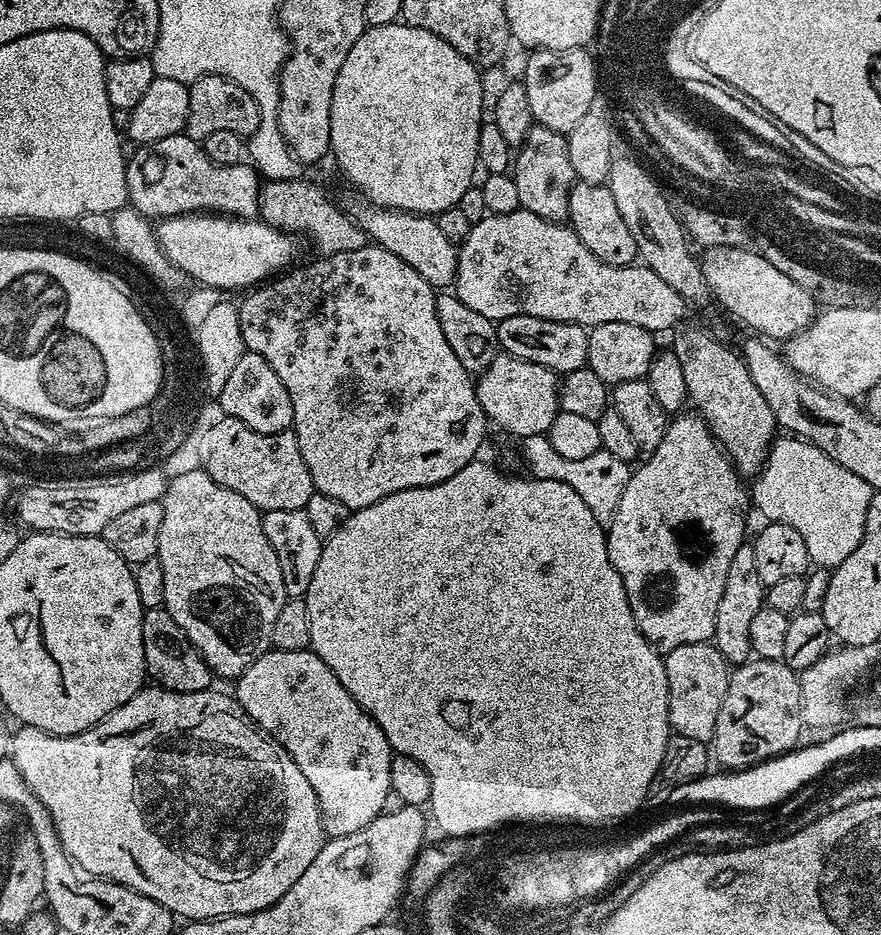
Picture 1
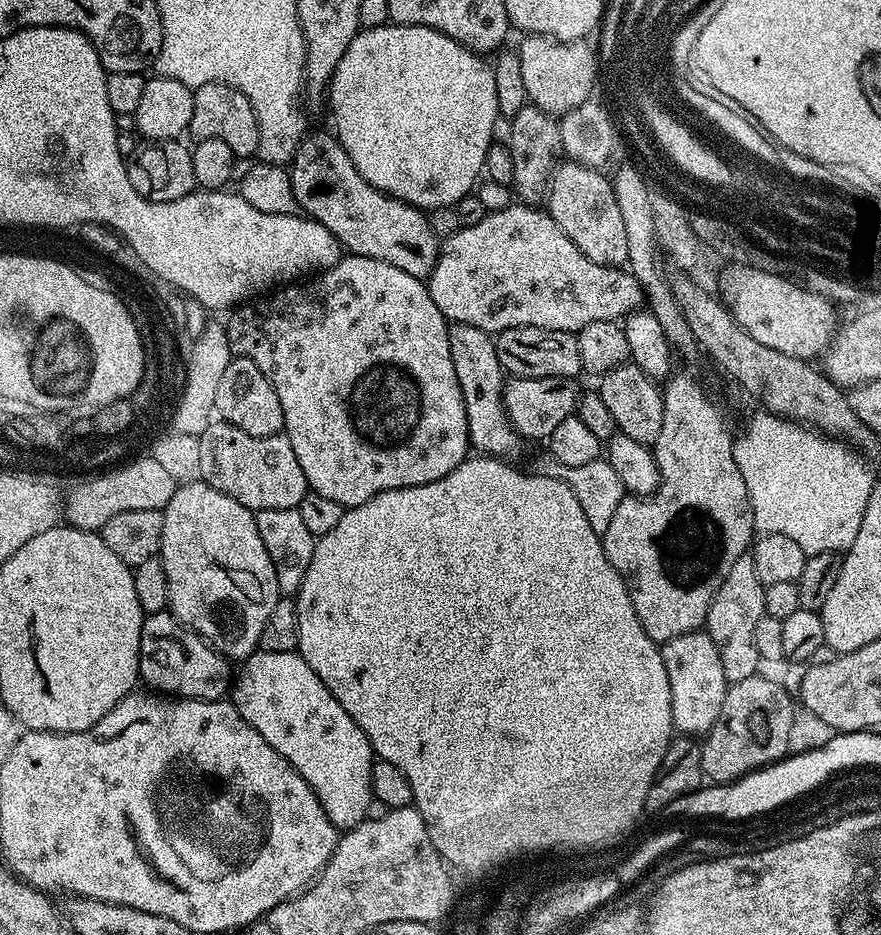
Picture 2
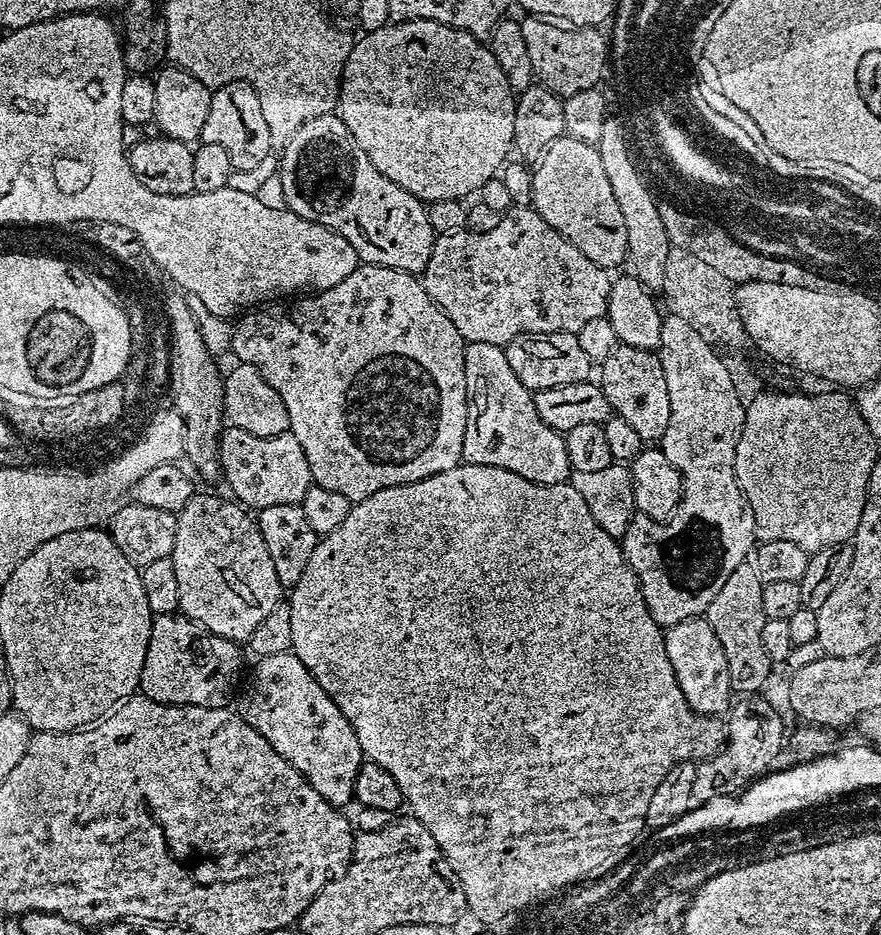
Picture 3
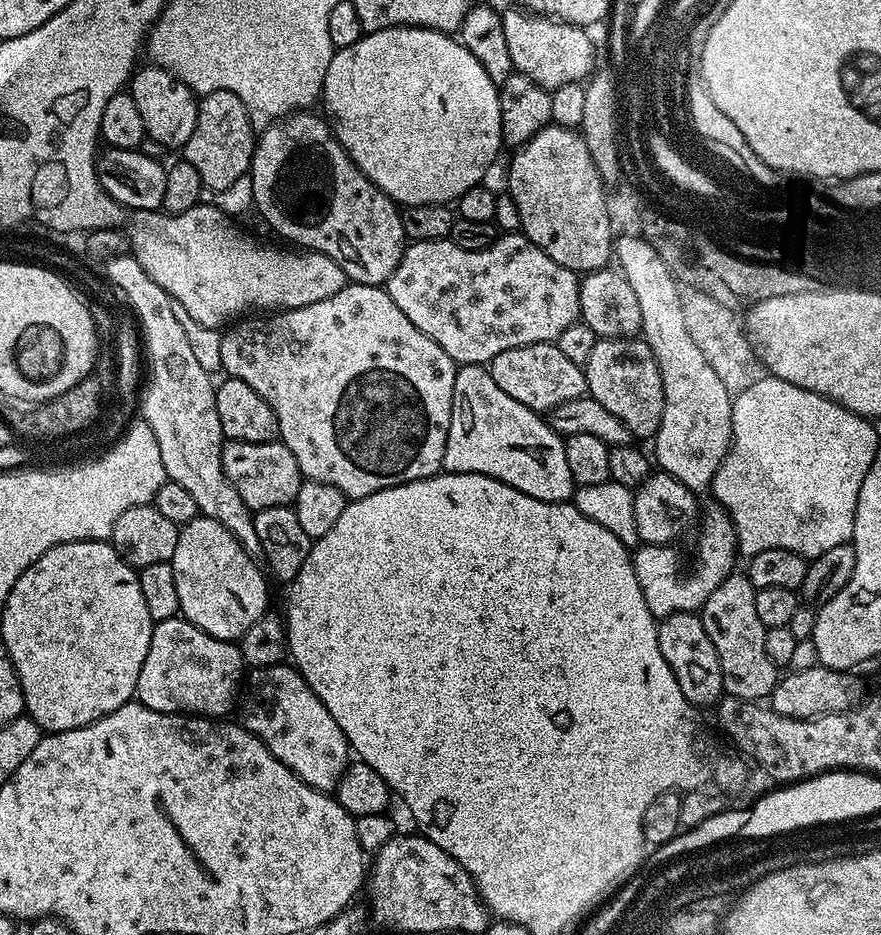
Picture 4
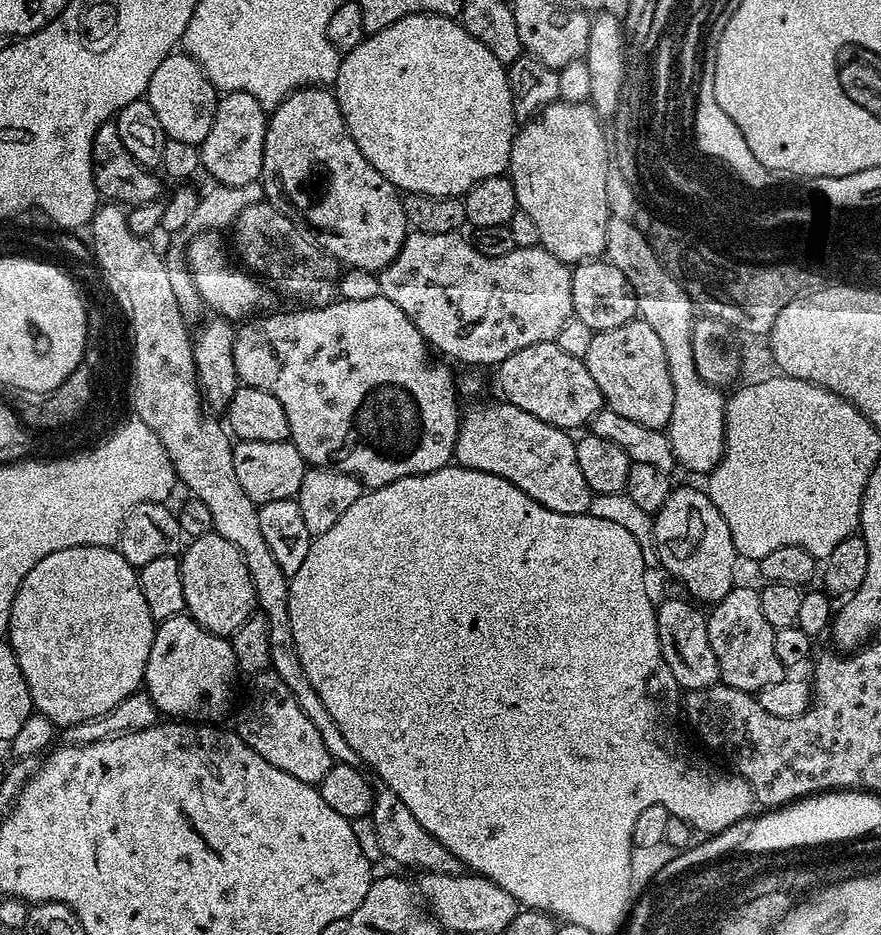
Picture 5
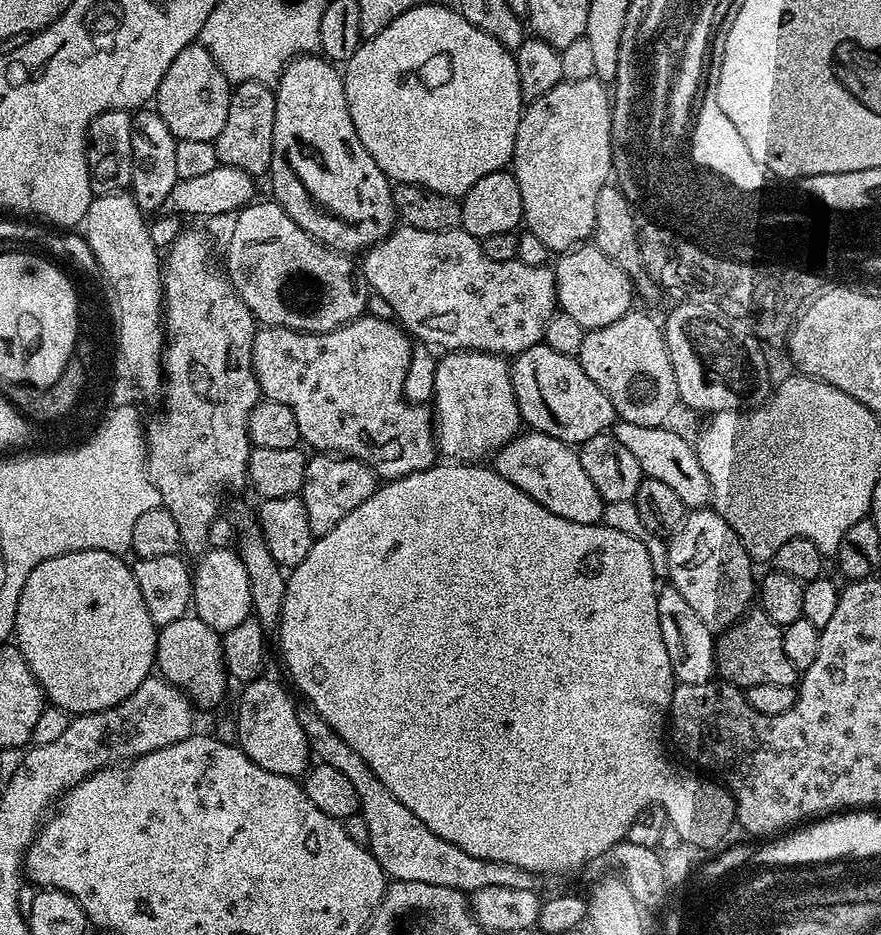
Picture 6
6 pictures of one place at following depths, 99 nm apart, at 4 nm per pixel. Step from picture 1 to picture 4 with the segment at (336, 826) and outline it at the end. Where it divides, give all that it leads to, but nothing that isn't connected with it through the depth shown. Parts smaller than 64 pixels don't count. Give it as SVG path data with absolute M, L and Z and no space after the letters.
M281 662L269 668L251 669L246 676L246 687L242 692L239 712L239 719L244 727L271 750L274 758L281 760L294 775L302 778L302 782L326 793L331 793L339 784L341 774L348 769L350 763L348 740L330 714L330 710L317 698L314 690L310 690L310 686L304 681L304 675L295 667Z

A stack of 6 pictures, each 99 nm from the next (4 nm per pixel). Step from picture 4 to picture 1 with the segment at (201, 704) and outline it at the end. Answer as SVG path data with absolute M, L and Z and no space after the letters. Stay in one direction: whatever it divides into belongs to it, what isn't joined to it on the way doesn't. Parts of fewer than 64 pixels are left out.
M145 608L142 618L142 650L144 666L149 677L152 676L157 685L169 688L172 692L206 692L213 687L214 673L202 654L186 638L186 634L174 622L167 608Z

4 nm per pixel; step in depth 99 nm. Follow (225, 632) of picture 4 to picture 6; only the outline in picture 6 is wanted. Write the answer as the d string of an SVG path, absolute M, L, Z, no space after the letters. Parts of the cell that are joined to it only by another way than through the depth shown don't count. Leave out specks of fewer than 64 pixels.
M209 547L197 560L200 561L196 568L194 564L191 569L194 614L202 622L206 622L206 626L222 634L252 615L250 578L246 578L246 566L242 566L239 552L231 547Z

